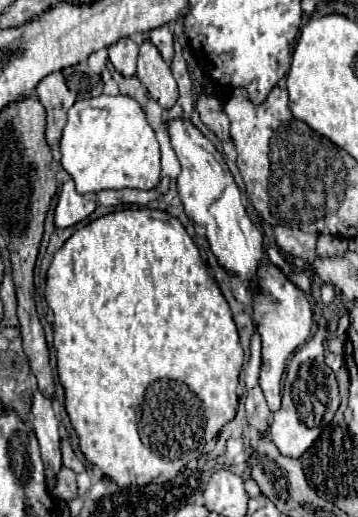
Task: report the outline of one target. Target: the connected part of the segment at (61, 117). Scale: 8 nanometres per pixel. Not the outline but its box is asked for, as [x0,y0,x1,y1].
[33,62,103,148]

